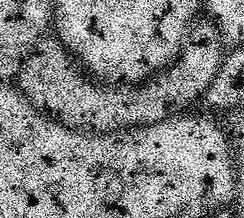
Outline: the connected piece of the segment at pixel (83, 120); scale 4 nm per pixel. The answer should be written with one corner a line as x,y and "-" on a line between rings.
198,20
191,25
182,51
170,65
142,82
111,84
101,81
86,73
82,63
57,36
47,36
40,39
34,51
24,60
16,85
36,109
55,118
69,130
107,134
156,124
185,111
196,98
201,99
208,84
212,84
212,76
216,76
220,68
224,43
213,21
205,21

